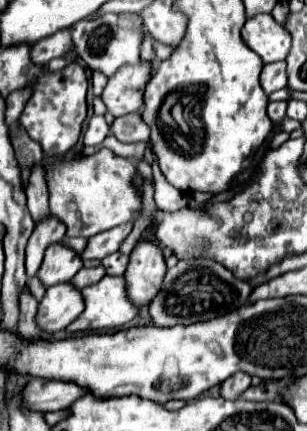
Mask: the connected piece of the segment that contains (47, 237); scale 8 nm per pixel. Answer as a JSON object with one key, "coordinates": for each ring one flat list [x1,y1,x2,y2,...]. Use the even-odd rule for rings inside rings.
{"coordinates":[[54,215,44,217,34,225,34,231,26,245,26,273,28,277,34,277,38,273,40,261,44,257,44,249,56,241,62,241,66,235,66,225,56,219]]}

